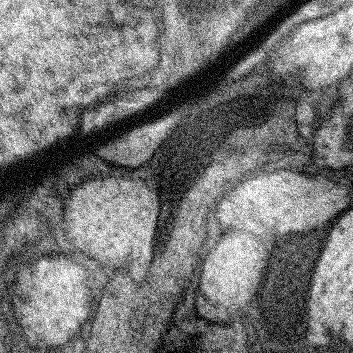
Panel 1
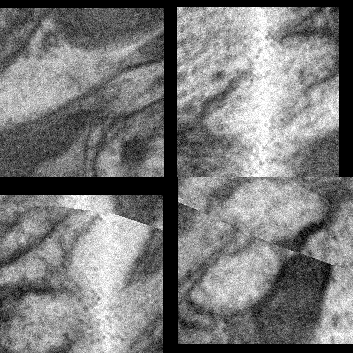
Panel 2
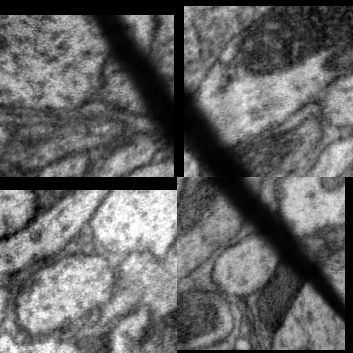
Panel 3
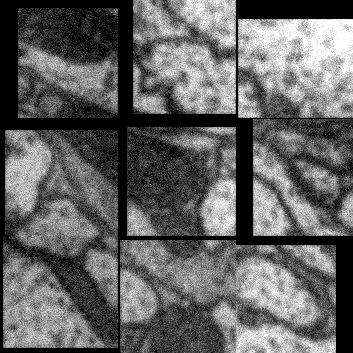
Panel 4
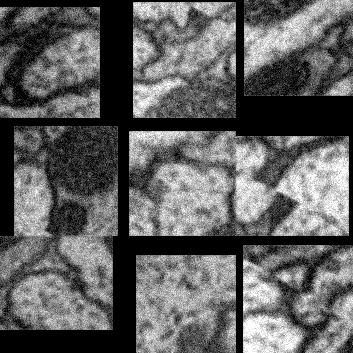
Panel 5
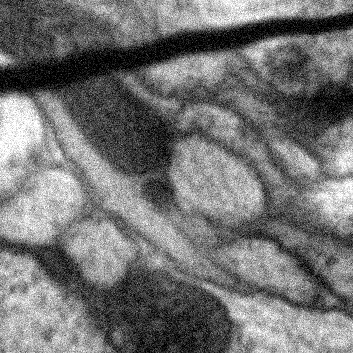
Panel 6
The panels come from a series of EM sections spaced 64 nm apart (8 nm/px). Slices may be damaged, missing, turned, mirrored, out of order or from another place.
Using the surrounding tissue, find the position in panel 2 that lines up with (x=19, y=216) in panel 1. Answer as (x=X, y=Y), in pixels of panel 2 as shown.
(x=22, y=261)

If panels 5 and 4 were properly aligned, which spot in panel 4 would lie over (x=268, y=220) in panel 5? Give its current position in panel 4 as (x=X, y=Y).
(x=103, y=312)

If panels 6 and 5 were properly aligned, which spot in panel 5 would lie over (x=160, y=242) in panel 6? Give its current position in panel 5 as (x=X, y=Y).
(x=208, y=52)

